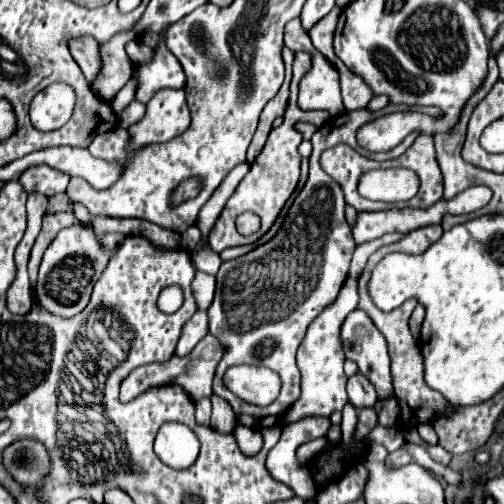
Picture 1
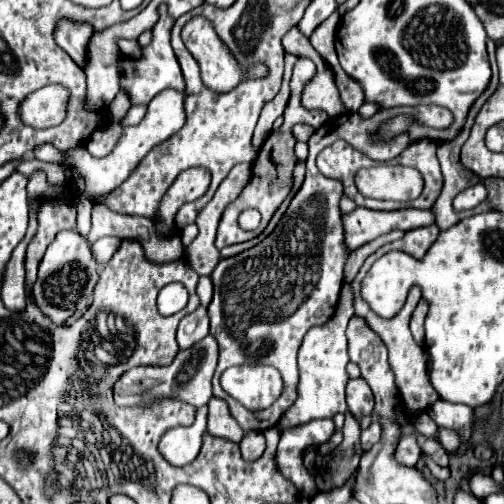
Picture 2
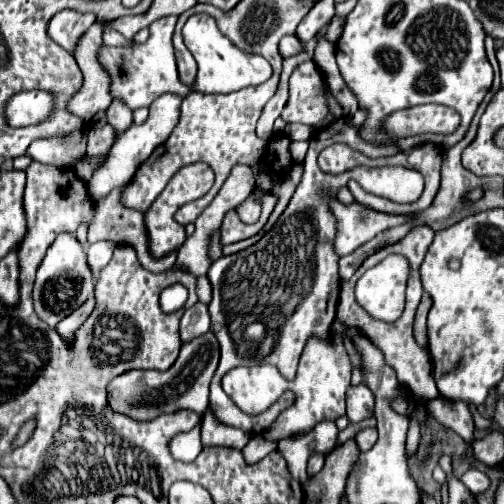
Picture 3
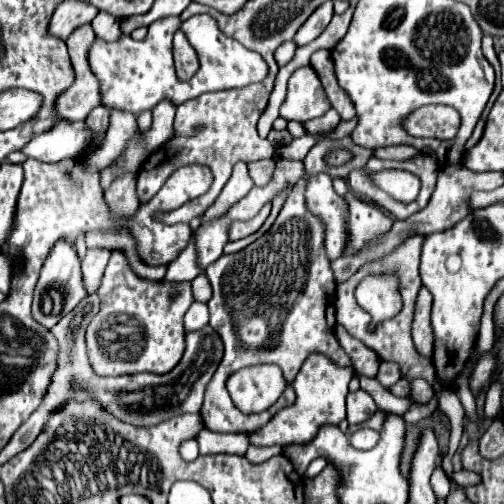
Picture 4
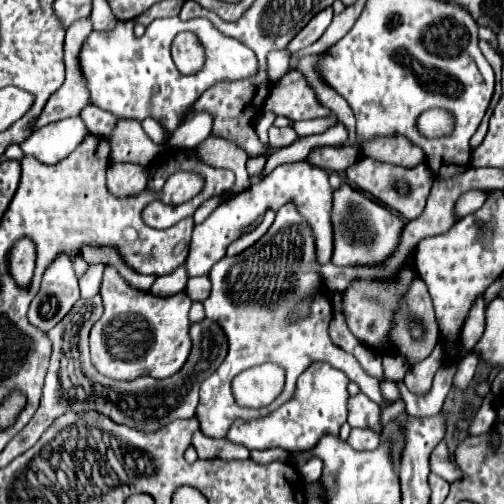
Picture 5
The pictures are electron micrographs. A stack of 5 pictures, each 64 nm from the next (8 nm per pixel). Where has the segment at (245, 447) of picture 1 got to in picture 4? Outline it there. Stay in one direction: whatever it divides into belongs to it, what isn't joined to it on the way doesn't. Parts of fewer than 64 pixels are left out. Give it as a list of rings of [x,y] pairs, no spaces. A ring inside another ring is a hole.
[[[248,446],[248,450],[246,450],[246,458],[252,464],[260,464],[260,462],[264,462],[264,460],[268,460],[276,454],[282,454],[282,448],[276,448],[276,446],[272,446],[272,448],[252,448],[252,446]]]

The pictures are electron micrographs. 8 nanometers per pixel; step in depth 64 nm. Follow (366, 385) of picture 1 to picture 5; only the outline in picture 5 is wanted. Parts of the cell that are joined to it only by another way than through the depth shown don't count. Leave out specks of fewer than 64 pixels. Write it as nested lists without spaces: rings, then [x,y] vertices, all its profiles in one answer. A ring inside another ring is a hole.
[[[362,392],[356,396],[350,396],[348,400],[348,424],[352,428],[368,426],[376,432],[380,432],[380,406]]]

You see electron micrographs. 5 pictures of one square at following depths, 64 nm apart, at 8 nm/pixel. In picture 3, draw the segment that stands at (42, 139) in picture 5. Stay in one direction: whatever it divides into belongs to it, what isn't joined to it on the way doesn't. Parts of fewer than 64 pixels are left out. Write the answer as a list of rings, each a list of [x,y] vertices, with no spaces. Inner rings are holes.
[[[78,130],[66,138],[34,140],[28,148],[28,156],[42,164],[54,164],[58,168],[72,168],[76,160],[86,154],[88,130]]]

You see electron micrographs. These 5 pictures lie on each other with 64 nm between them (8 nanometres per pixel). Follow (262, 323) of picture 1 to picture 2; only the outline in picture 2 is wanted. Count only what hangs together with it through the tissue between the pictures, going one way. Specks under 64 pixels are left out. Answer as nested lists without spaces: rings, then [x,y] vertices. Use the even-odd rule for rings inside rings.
[[[386,108],[376,112],[372,118],[362,118],[358,112],[346,112],[334,120],[330,118],[324,126],[320,126],[308,140],[310,156],[306,160],[306,180],[298,194],[292,198],[276,230],[258,246],[232,258],[222,258],[212,274],[214,298],[208,306],[210,334],[214,334],[220,344],[220,360],[212,380],[214,396],[228,402],[230,412],[242,430],[268,430],[276,426],[280,416],[294,404],[298,396],[296,354],[302,338],[310,326],[324,324],[332,316],[340,298],[340,288],[344,284],[344,264],[350,256],[350,250],[344,248],[340,182],[318,172],[316,156],[334,140],[344,138],[352,148],[360,150],[372,160],[386,162],[396,158],[410,146],[410,136],[402,134],[390,144],[368,146],[368,130],[376,128],[384,116],[392,116],[398,110],[400,108]],[[238,364],[268,364],[282,374],[284,390],[272,408],[250,412],[222,390],[220,374],[228,366]]]

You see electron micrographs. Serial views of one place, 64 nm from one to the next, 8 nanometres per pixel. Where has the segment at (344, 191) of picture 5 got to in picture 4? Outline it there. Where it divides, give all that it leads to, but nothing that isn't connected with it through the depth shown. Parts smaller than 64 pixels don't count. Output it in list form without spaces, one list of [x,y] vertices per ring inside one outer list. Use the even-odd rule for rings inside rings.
[[[348,192],[344,200],[350,204],[350,242],[344,252],[344,256],[348,256],[348,254],[356,254],[372,238],[390,230],[394,220],[386,216],[378,206],[360,200],[352,192]]]

